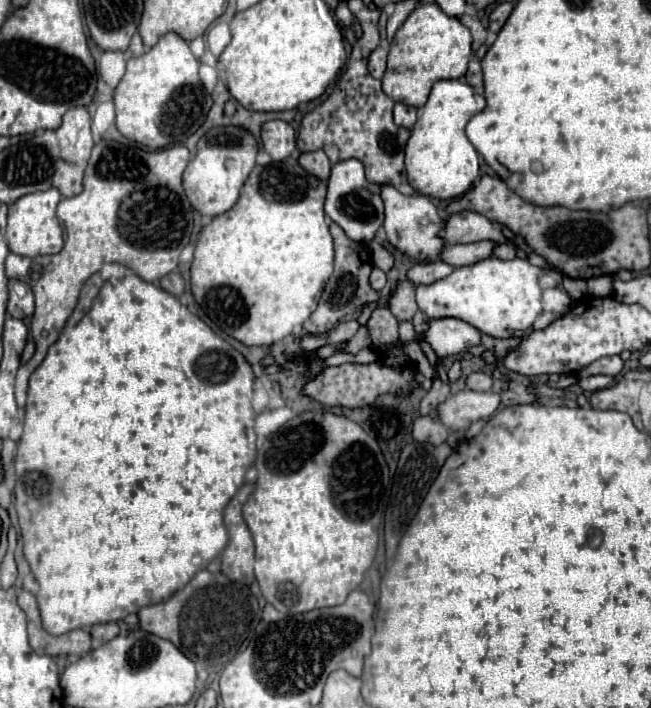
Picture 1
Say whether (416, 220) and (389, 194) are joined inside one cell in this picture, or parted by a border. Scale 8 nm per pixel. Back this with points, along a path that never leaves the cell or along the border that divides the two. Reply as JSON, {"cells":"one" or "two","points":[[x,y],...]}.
{"cells":"one","points":[[406,209]]}

